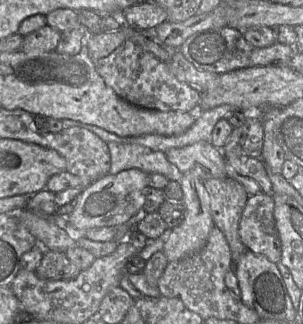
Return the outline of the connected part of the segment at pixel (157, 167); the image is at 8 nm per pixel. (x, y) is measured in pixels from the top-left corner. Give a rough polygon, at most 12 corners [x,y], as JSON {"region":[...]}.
{"region":[[109,142],[110,174],[138,169],[180,183],[165,153]]}

